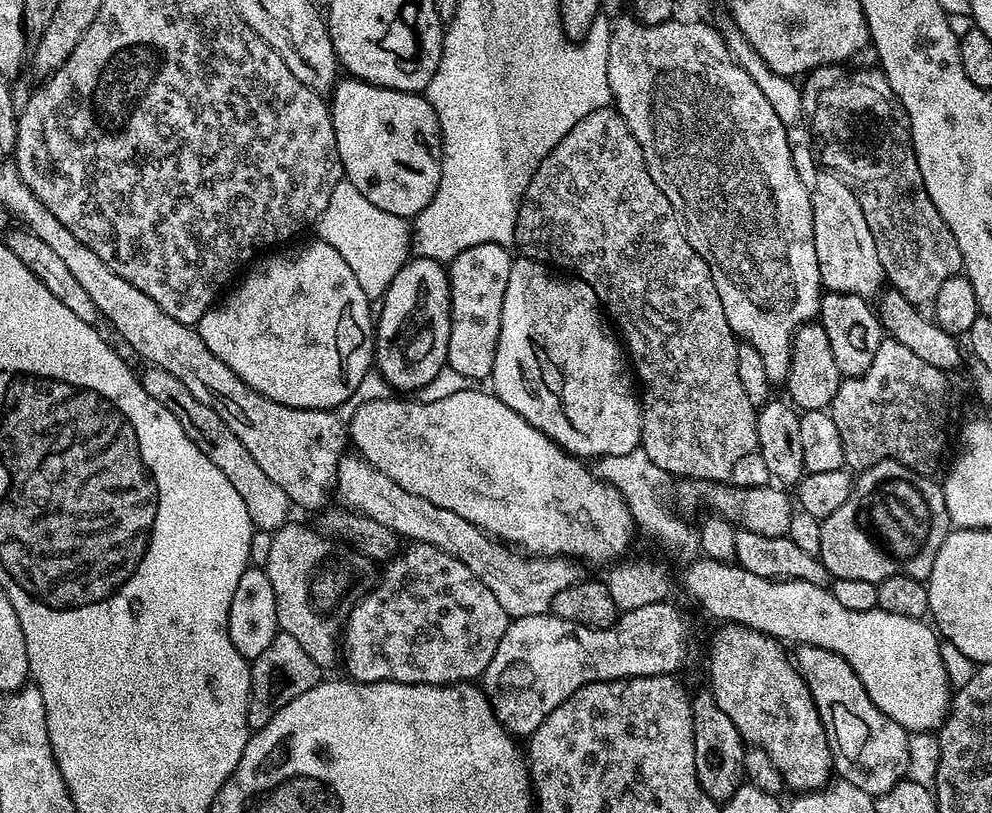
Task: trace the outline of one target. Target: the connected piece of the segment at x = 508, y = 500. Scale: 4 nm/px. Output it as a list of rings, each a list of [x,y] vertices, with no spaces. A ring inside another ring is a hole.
[[[473,386],[468,390],[451,394],[448,398],[439,399],[438,402],[424,402],[419,398],[389,398],[366,402],[354,414],[351,423],[347,425],[346,432],[350,437],[351,447],[353,444],[356,447],[353,449],[378,470],[382,470],[386,478],[394,478],[394,482],[398,482],[402,490],[410,490],[410,494],[418,494],[426,498],[426,502],[434,502],[434,506],[442,506],[442,510],[454,510],[454,514],[466,518],[466,522],[474,522],[474,526],[478,526],[489,536],[509,546],[515,546],[521,553],[529,556],[562,556],[576,562],[589,560],[592,564],[609,563],[608,565],[629,555],[627,552],[632,544],[634,525],[630,510],[619,490],[614,485],[596,478],[583,459],[572,456],[565,448],[559,448],[554,441],[549,440],[546,434],[530,426],[526,418],[514,414],[514,410],[510,410],[510,406],[506,406],[506,402],[499,400],[491,391],[479,392],[479,387]]]

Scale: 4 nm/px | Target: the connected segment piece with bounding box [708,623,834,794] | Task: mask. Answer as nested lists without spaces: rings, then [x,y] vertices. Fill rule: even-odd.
[[[721,623],[720,628],[712,636],[712,645],[708,648],[708,680],[710,691],[714,702],[718,702],[718,706],[722,706],[722,714],[726,714],[726,718],[730,718],[730,722],[734,722],[734,726],[738,726],[738,734],[744,739],[745,745],[761,748],[766,750],[766,754],[770,758],[770,762],[774,762],[774,766],[778,766],[778,770],[782,774],[784,784],[796,794],[803,794],[806,792],[814,792],[818,788],[823,788],[833,779],[834,765],[832,762],[832,747],[828,745],[828,735],[824,729],[822,718],[818,714],[818,710],[812,701],[810,690],[806,686],[806,682],[800,677],[800,671],[797,670],[793,657],[784,653],[785,645],[779,640],[775,640],[773,636],[762,634],[753,628],[747,628],[741,624],[725,624]]]

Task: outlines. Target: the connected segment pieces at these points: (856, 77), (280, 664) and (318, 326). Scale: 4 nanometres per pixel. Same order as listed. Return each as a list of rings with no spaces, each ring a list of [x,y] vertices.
[[[824,66],[819,69],[818,74],[812,74],[807,77],[808,85],[803,85],[804,107],[810,110],[810,127],[814,137],[814,148],[818,153],[818,160],[823,167],[830,172],[835,172],[850,186],[850,190],[858,198],[858,206],[862,206],[862,214],[866,214],[866,222],[870,225],[870,234],[874,234],[874,246],[878,246],[878,258],[882,262],[882,270],[886,277],[887,283],[899,290],[903,296],[914,305],[924,306],[924,303],[935,301],[938,290],[942,290],[942,282],[946,278],[954,278],[961,275],[964,267],[964,259],[958,250],[958,242],[954,242],[954,234],[950,234],[950,226],[938,214],[934,202],[930,202],[930,194],[926,194],[926,186],[922,182],[922,174],[918,170],[918,158],[914,154],[912,145],[912,127],[910,118],[902,106],[902,102],[894,94],[890,82],[884,77],[884,73],[879,67],[864,68],[861,72],[843,72],[845,69],[840,66]]]
[[[277,631],[274,642],[270,642],[270,646],[266,646],[266,650],[251,661],[250,667],[252,692],[248,695],[248,726],[252,730],[266,726],[266,722],[270,722],[270,718],[274,718],[282,706],[294,702],[298,694],[306,694],[306,690],[322,679],[322,669],[316,665],[314,658],[310,658],[310,654],[306,654],[306,650],[302,650],[302,646],[298,646],[290,634],[282,631]]]
[[[319,238],[313,239],[313,241],[313,244],[308,244],[305,248],[298,249],[297,252],[284,253],[284,250],[276,250],[271,254],[261,255],[264,257],[260,261],[257,259],[243,273],[243,276],[245,275],[244,281],[240,285],[237,283],[231,289],[233,292],[228,297],[225,295],[219,303],[209,308],[206,314],[202,314],[198,331],[202,342],[206,342],[210,354],[214,354],[214,358],[222,358],[222,362],[226,362],[226,366],[230,366],[230,370],[234,370],[234,374],[238,374],[238,378],[242,378],[242,382],[246,382],[248,388],[252,388],[258,394],[262,394],[274,402],[285,404],[291,408],[331,411],[337,409],[337,406],[350,398],[352,392],[358,388],[363,376],[370,371],[373,365],[375,353],[374,314],[373,311],[372,314],[370,312],[371,301],[363,293],[362,286],[359,285],[358,278],[354,275],[354,270],[351,270],[350,266],[343,261],[338,250],[334,250],[334,246],[330,246]]]

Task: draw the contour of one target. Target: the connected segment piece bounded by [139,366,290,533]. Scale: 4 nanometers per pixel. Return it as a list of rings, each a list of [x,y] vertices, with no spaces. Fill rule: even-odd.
[[[151,366],[145,369],[145,372],[139,373],[139,377],[146,394],[150,394],[154,402],[162,402],[162,406],[166,406],[166,410],[170,410],[170,414],[178,418],[178,426],[186,430],[190,442],[194,442],[194,446],[198,446],[198,450],[202,450],[202,454],[206,454],[206,458],[210,458],[210,462],[214,462],[214,466],[218,466],[218,470],[222,470],[222,474],[230,478],[230,486],[234,486],[242,502],[246,502],[246,514],[250,514],[253,529],[273,533],[283,524],[289,523],[290,501],[286,490],[282,490],[282,486],[273,482],[264,473],[262,466],[254,462],[250,450],[246,450],[246,446],[238,442],[238,434],[234,434],[234,430],[230,430],[230,426],[226,426],[226,422],[218,418],[213,408],[202,406],[202,402],[198,402],[198,398],[194,398],[194,394],[190,394],[190,390],[186,390],[186,386],[178,382],[178,378],[174,378],[174,374]]]

